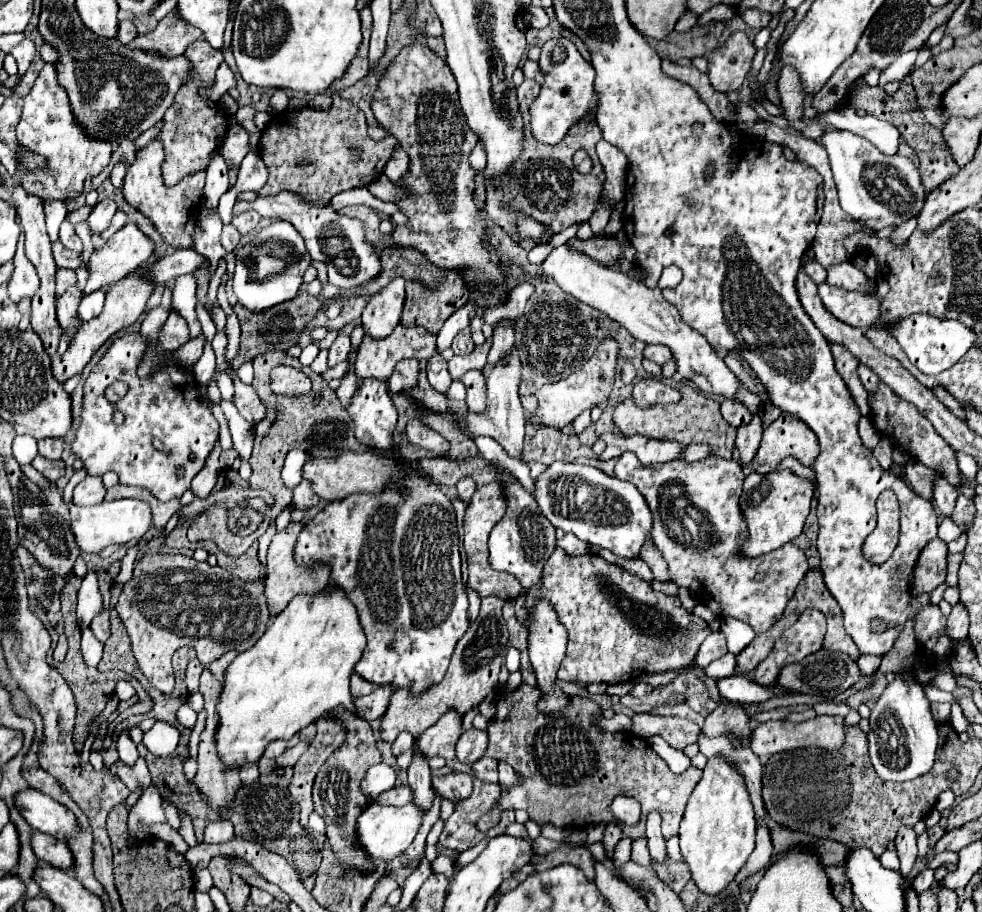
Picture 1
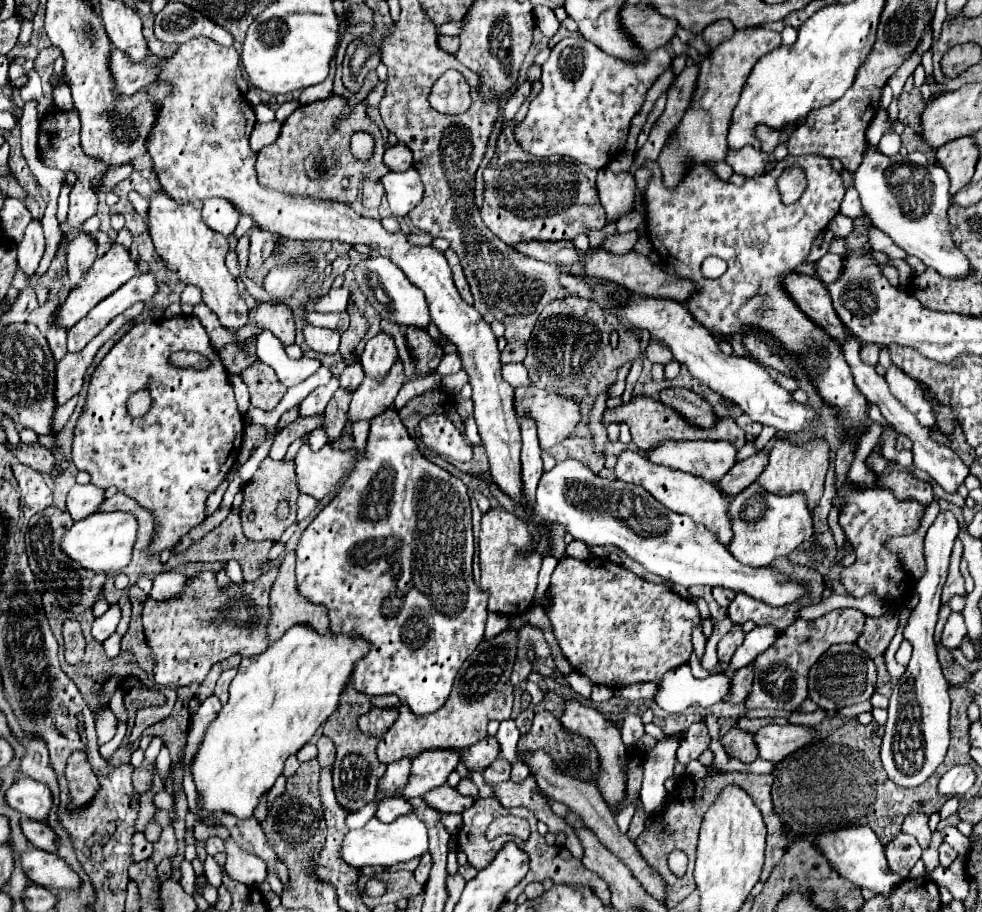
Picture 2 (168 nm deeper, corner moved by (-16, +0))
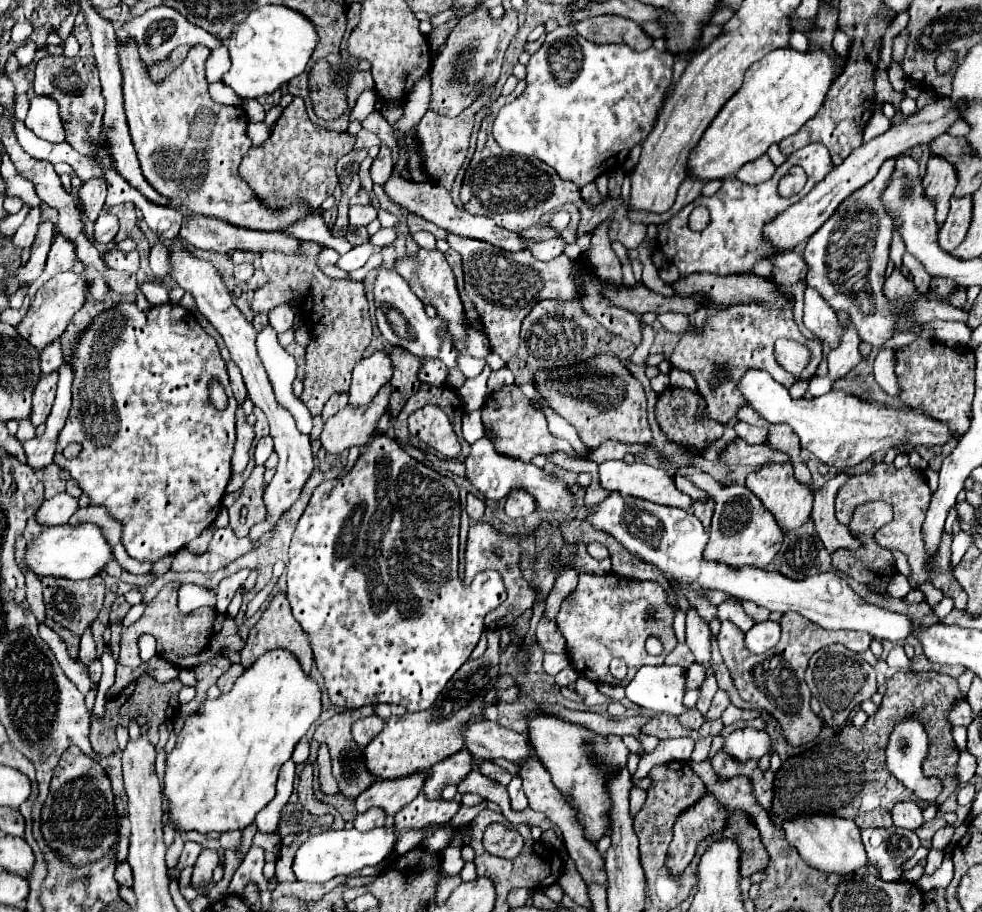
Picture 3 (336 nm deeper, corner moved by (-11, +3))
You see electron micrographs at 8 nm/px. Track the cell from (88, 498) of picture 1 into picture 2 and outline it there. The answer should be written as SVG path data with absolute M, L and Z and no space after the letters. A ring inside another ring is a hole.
M74 484L66 498L66 512L72 516L72 520L84 520L86 516L94 514L98 506L104 500L104 490L96 488L94 484Z

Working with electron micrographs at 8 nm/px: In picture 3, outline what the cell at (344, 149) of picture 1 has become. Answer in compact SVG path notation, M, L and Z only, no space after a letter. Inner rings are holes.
M295 97L277 119L269 141L247 151L239 165L239 175L247 183L251 183L251 189L259 193L259 197L263 197L273 209L289 205L289 201L297 197L303 197L309 205L319 207L325 197L329 197L337 187L337 159L349 153L355 147L355 141L355 135L319 129L309 119L305 101L301 97Z

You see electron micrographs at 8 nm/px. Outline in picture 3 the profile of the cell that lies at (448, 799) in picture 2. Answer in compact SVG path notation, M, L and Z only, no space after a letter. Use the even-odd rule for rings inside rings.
M419 793L407 807L403 807L395 815L395 829L399 833L403 829L421 829L425 825L433 823L447 823L457 811L459 811L457 801L445 801L445 799L427 799L425 793Z

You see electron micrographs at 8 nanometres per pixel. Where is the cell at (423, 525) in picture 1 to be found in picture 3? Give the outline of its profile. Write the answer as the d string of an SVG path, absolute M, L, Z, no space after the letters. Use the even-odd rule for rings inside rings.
M375 431L367 443L367 449L363 455L359 455L357 463L349 469L347 475L339 479L323 481L305 513L301 515L297 529L293 533L291 545L289 545L289 565L287 565L287 597L293 609L295 619L303 625L303 629L311 637L311 645L315 649L315 665L319 667L321 675L325 677L325 687L329 691L329 697L339 707L357 709L361 705L377 705L377 703L395 703L405 707L409 713L425 711L429 709L447 681L453 677L453 673L469 659L473 647L477 645L485 625L483 617L499 607L507 593L503 587L500 575L496 571L487 570L476 575L470 586L463 585L459 579L459 517L461 517L461 503L459 503L459 487L453 479L439 475L437 471L429 469L427 465L415 461L407 451L399 447L395 439L391 439L385 433Z

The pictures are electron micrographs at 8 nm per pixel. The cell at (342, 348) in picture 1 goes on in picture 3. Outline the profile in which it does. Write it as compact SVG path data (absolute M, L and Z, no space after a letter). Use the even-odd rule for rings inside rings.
M343 391L343 393L333 393L331 395L331 399L325 403L325 407L323 407L323 419L329 415L335 415L337 411L341 411L345 405L347 405L347 401L349 401L349 393L347 391Z

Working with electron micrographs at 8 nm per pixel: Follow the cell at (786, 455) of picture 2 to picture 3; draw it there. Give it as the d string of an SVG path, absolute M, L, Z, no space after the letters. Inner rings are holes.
M765 463L757 471L747 475L747 487L751 493L755 493L771 513L775 513L775 519L785 531L797 529L811 517L811 507L813 507L813 491L809 485L801 483L795 479L793 465L787 463Z

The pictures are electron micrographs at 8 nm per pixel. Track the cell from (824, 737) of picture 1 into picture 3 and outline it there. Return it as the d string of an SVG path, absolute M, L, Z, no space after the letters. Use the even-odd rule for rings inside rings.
M753 727L733 731L729 737L725 737L725 745L723 745L723 751L739 761L761 759L771 749L775 749L775 743L769 737L769 733Z

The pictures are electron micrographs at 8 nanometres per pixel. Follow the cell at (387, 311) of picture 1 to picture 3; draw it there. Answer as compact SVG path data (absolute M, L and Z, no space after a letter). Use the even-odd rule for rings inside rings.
M375 351L369 357L363 357L353 369L353 383L349 389L349 403L351 405L367 405L371 397L391 379L393 363L389 353Z

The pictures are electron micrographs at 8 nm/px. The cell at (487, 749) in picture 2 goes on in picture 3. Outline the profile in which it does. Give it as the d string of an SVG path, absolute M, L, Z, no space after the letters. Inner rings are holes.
M463 747L453 757L447 757L445 761L439 761L439 765L431 767L431 775L425 781L423 793L427 793L427 797L435 799L441 795L441 791L447 783L459 785L459 781L463 781L473 769L475 769L475 757L471 755L471 751L467 751Z

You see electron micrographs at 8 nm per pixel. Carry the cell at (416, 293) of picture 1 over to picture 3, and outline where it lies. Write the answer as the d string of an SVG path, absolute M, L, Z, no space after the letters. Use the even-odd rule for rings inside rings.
M393 347L391 359L393 359L393 365L395 365L395 373L393 373L393 379L391 379L393 395L391 395L391 401L389 401L389 411L391 411L393 417L397 417L397 413L405 405L405 401L421 385L417 373L419 373L423 361L421 361L421 357L407 353L403 347Z

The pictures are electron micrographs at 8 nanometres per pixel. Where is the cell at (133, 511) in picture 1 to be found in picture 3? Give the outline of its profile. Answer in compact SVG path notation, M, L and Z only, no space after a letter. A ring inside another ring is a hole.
M79 523L79 525L53 525L47 527L39 539L35 539L27 547L25 563L39 577L69 577L69 579L89 579L101 573L107 563L113 559L113 547L103 535L103 529L95 523Z

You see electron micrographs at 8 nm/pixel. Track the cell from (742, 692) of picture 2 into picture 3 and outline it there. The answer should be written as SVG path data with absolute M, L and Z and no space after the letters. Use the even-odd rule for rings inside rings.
M719 689L719 691L715 693L715 697L713 697L713 705L711 705L709 713L705 715L705 719L707 719L707 721L709 721L709 719L719 719L719 717L721 717L721 713L723 713L729 705L731 705L731 699L729 699L727 691Z

